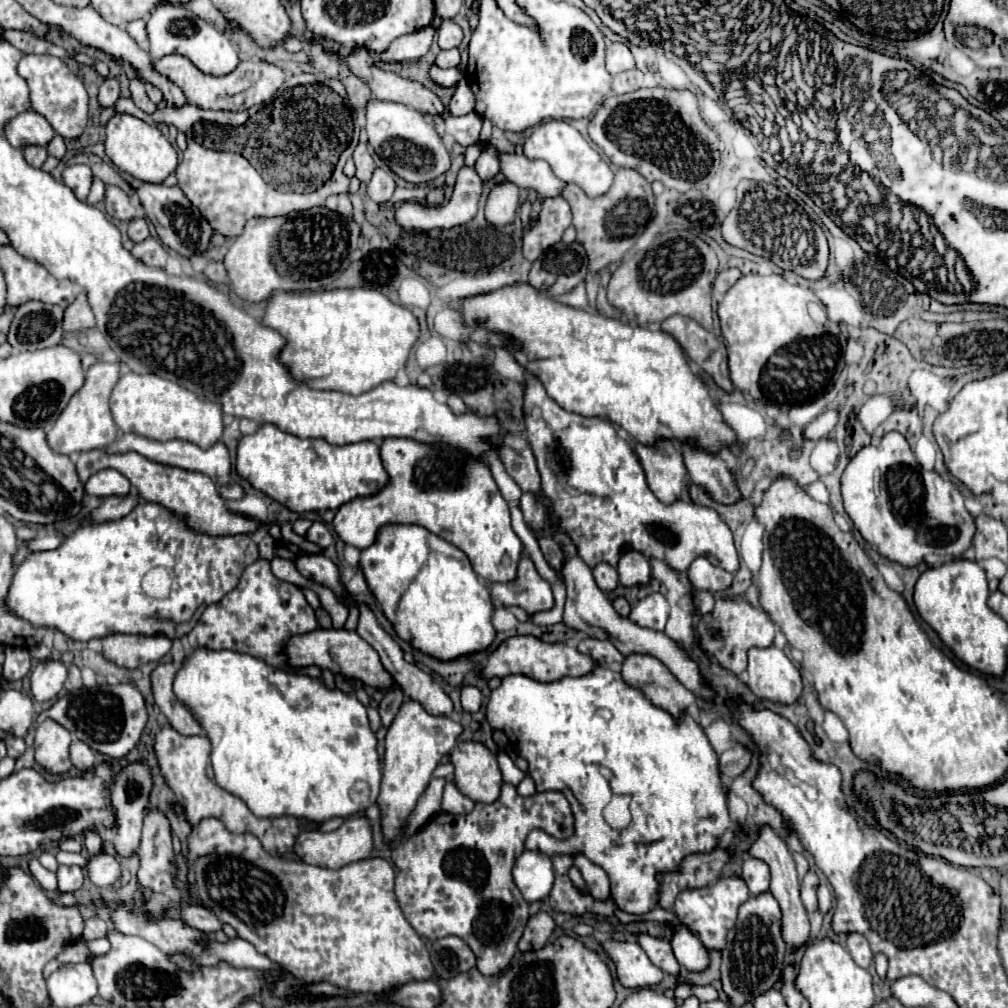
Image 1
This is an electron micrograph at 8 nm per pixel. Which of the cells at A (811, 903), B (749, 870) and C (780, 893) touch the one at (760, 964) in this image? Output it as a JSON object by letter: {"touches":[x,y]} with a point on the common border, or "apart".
{"A":"apart","B":{"touches":[759,893]},"C":{"touches":[780,919]}}

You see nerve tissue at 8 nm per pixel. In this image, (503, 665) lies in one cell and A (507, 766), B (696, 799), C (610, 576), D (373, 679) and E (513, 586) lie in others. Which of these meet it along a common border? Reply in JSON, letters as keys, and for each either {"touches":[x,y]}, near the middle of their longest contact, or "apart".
{"A":"apart","B":{"touches":[549,681]},"C":"apart","D":"apart","E":"apart"}

